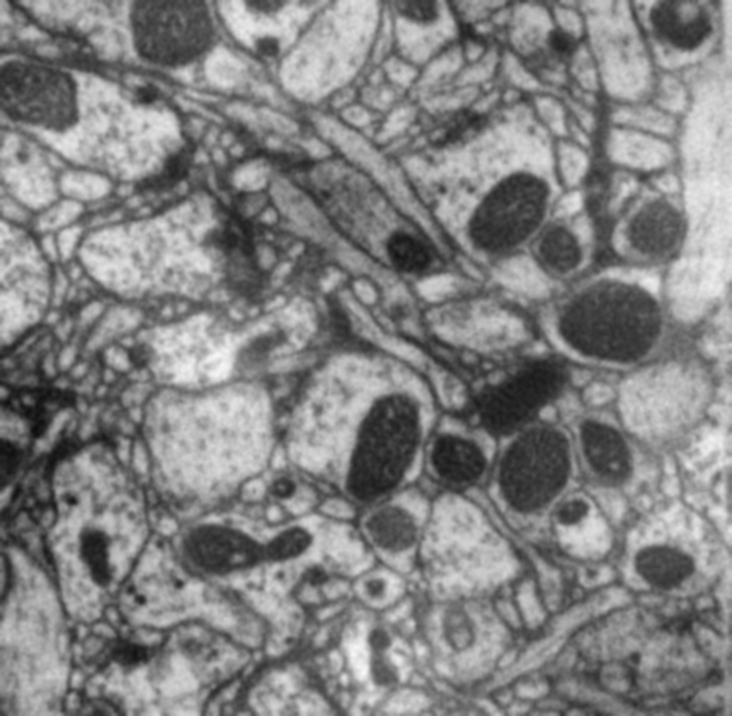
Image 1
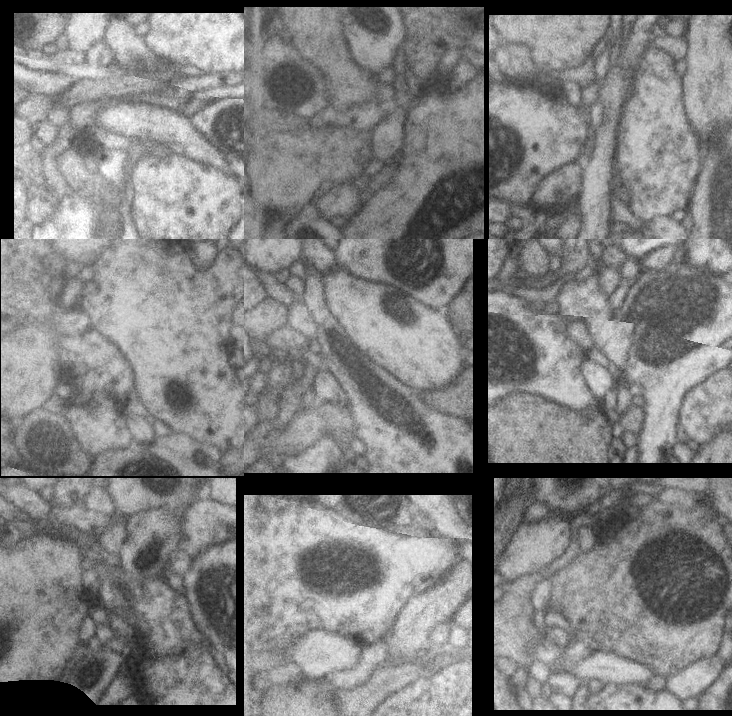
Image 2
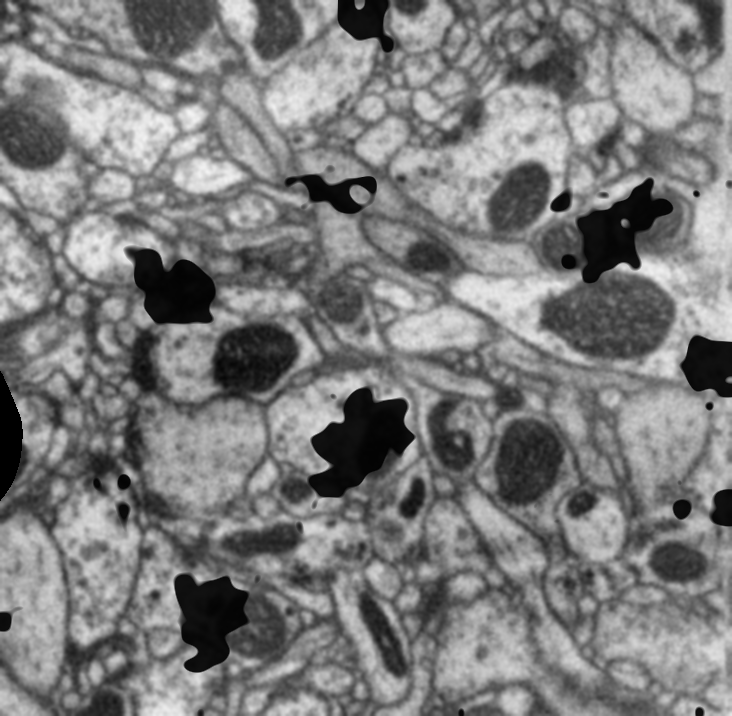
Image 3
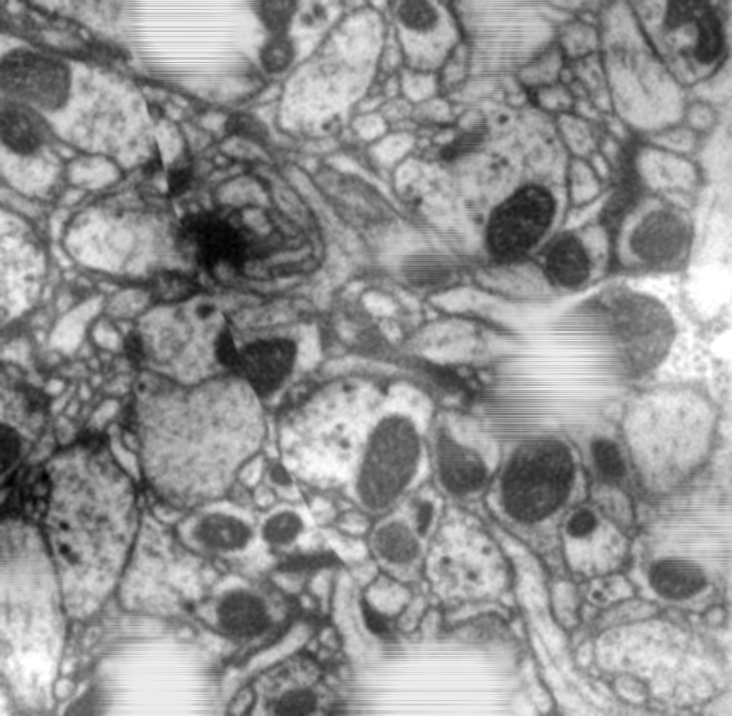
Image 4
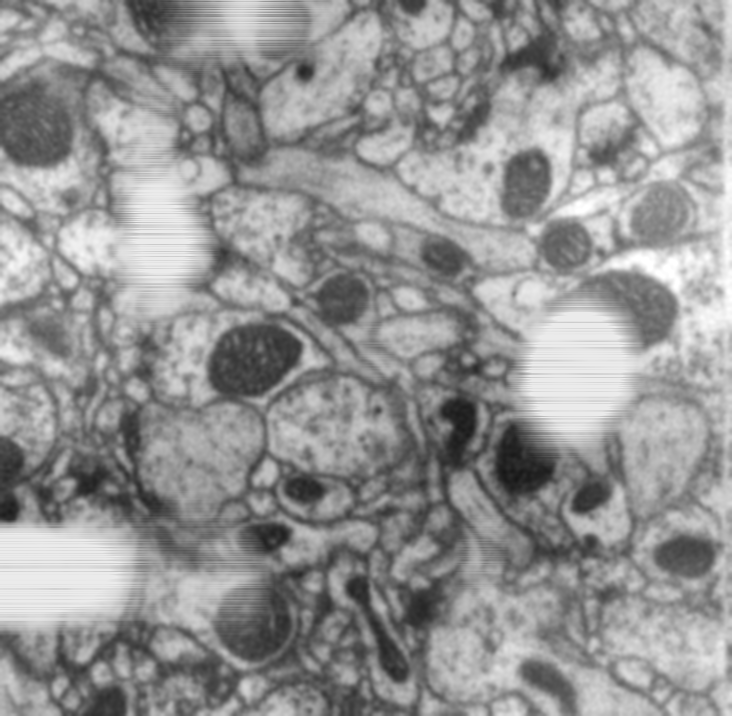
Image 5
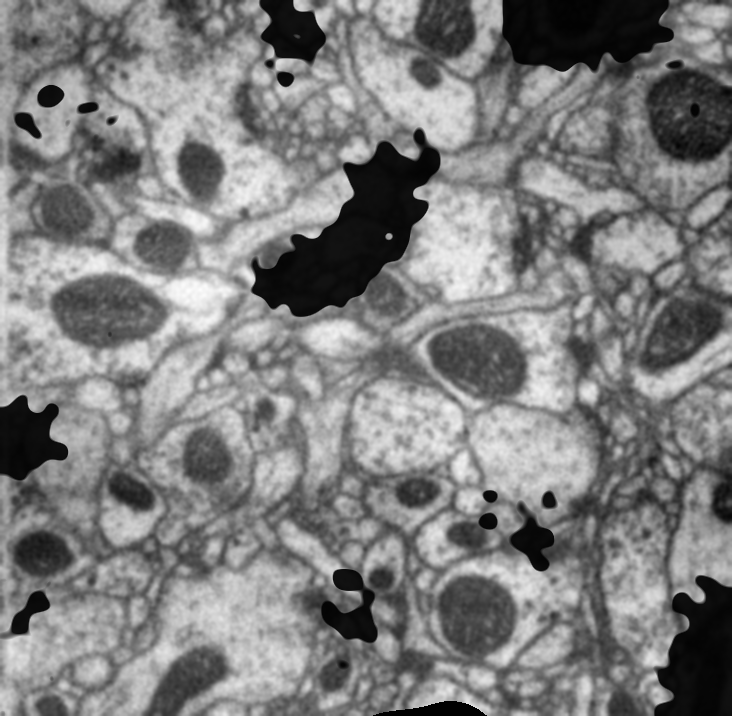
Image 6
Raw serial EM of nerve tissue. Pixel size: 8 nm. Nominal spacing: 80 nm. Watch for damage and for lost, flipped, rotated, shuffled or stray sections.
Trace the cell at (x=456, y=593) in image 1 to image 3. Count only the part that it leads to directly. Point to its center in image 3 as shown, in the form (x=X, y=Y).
(x=447, y=540)

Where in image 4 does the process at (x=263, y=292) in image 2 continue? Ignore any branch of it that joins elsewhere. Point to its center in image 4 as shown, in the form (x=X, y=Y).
(x=417, y=87)

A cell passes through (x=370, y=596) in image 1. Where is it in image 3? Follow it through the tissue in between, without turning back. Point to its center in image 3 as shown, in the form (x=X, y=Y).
(x=380, y=578)

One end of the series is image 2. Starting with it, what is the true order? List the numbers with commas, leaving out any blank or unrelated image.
2, 6, 5, 3, 4, 1

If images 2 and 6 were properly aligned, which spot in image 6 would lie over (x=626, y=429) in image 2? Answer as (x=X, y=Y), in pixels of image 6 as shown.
(x=614, y=441)

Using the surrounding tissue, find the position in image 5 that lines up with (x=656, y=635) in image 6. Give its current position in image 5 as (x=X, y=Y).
(x=75, y=635)

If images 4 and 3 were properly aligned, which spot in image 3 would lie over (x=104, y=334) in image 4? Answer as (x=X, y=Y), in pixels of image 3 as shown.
(x=110, y=348)

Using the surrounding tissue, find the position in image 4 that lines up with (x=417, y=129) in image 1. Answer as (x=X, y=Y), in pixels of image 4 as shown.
(x=423, y=143)

